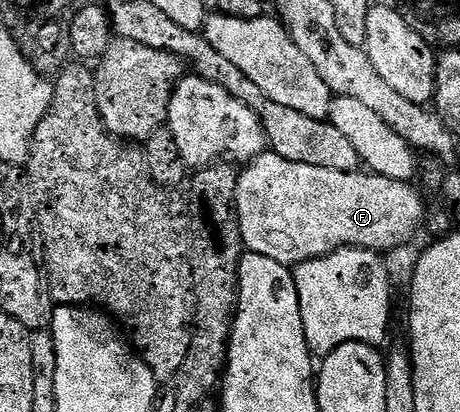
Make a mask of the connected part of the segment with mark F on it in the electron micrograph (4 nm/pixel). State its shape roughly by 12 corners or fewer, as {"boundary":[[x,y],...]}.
{"boundary":[[288,162],[238,174],[245,251],[387,254],[428,208],[404,180]]}

